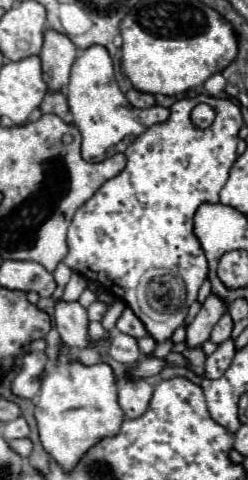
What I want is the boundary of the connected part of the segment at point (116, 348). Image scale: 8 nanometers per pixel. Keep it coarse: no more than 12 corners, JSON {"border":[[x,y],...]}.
{"border":[[115,333],[109,355],[135,365],[141,359],[137,339]]}

